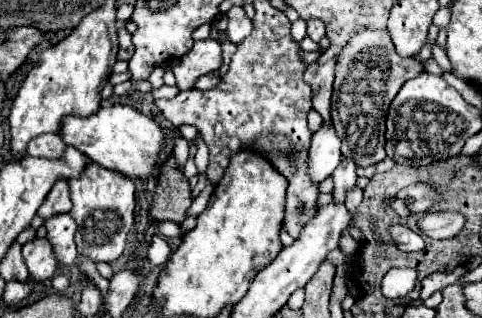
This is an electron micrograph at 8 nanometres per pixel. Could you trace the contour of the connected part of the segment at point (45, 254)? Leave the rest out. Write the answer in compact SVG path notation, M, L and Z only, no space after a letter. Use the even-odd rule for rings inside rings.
M34 239L34 241L26 243L22 247L22 255L24 255L24 261L28 265L30 277L36 283L44 283L46 279L50 279L54 275L58 263L54 259L54 253L52 253L48 239Z

